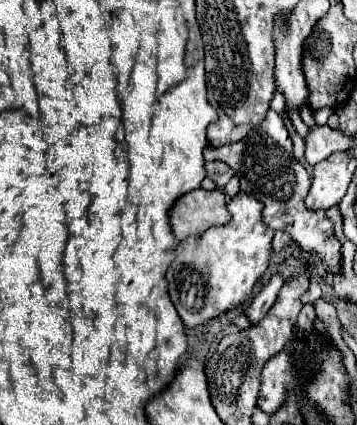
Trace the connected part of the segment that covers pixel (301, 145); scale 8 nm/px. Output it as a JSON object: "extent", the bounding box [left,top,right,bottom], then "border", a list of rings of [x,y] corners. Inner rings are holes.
{"extent":[283,115,305,161],"border":[[[283,115],[283,121],[285,121],[285,125],[287,125],[287,129],[289,129],[289,135],[291,135],[291,139],[293,139],[293,151],[295,151],[295,157],[297,157],[297,161],[301,161],[301,159],[305,157],[305,141],[295,133],[295,129],[291,129],[291,125],[287,123],[285,115]]]}

